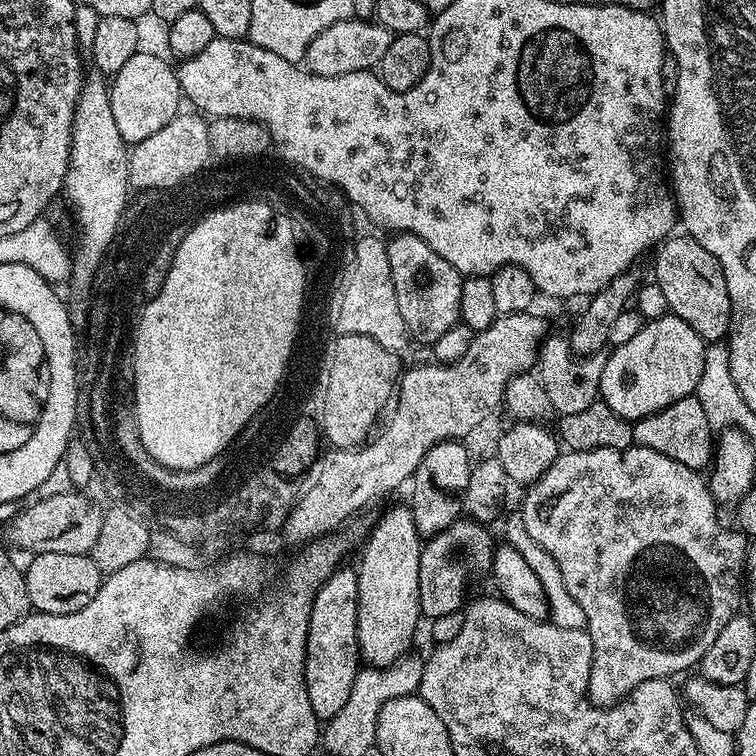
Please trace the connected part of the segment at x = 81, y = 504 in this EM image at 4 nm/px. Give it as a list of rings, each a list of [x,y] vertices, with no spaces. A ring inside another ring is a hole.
[[[69,490],[62,494],[54,494],[52,498],[37,499],[28,509],[17,511],[16,516],[6,525],[7,543],[12,548],[25,548],[50,554],[82,554],[91,553],[94,542],[98,542],[98,534],[102,531],[104,513],[101,505],[84,497],[80,490]]]

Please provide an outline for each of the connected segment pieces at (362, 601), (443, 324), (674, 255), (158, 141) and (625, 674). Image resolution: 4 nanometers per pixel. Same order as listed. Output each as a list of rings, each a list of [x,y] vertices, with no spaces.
[[[411,507],[392,508],[373,528],[364,544],[364,553],[358,563],[358,646],[360,659],[365,665],[374,668],[388,668],[394,662],[409,655],[412,639],[416,636],[416,627],[422,624],[420,599],[418,598],[418,562],[422,537],[414,526],[414,514]]]
[[[409,232],[393,235],[387,241],[388,257],[390,258],[390,278],[394,278],[394,294],[398,294],[398,310],[402,310],[402,319],[408,327],[408,335],[413,341],[421,340],[424,344],[432,344],[440,340],[452,327],[460,324],[460,303],[462,302],[462,286],[464,280],[446,258],[438,258],[422,238]]]
[[[673,234],[655,249],[656,256],[656,276],[654,283],[662,288],[668,303],[668,311],[673,316],[682,318],[694,334],[698,334],[705,342],[720,342],[728,335],[730,318],[732,317],[732,307],[730,306],[730,290],[726,290],[726,274],[722,274],[722,266],[706,246],[702,246],[687,234]]]
[[[200,114],[176,115],[166,122],[162,130],[142,138],[142,142],[131,145],[128,153],[128,178],[133,189],[136,188],[176,188],[183,182],[182,178],[199,167],[204,160],[207,136],[204,133],[204,119]]]
[[[635,446],[626,450],[606,450],[605,448],[602,450],[590,450],[589,452],[569,452],[564,450],[556,457],[556,460],[550,466],[550,470],[546,470],[546,474],[542,474],[542,478],[538,478],[525,492],[528,493],[524,496],[524,505],[519,505],[518,511],[520,517],[524,519],[526,534],[530,534],[530,538],[534,538],[534,542],[538,542],[538,546],[542,546],[542,550],[546,550],[546,554],[550,554],[550,558],[554,558],[554,562],[558,562],[558,570],[562,570],[562,578],[566,582],[566,590],[570,590],[570,594],[574,594],[574,602],[578,602],[578,606],[582,606],[586,631],[590,642],[594,646],[594,662],[592,663],[590,682],[588,683],[588,700],[596,708],[616,707],[624,697],[641,685],[642,682],[672,678],[675,677],[675,672],[685,671],[684,673],[687,673],[689,670],[695,669],[699,665],[700,659],[706,654],[706,650],[710,650],[710,646],[714,646],[714,638],[718,638],[722,626],[726,626],[726,622],[730,622],[730,618],[741,611],[742,581],[746,576],[746,540],[739,531],[727,532],[720,525],[720,516],[716,513],[718,511],[717,502],[712,497],[712,491],[708,488],[707,479],[697,469],[690,466],[682,466],[682,462],[674,462],[674,458],[666,458],[666,454],[658,454],[658,450],[646,450],[645,448],[637,448]]]

